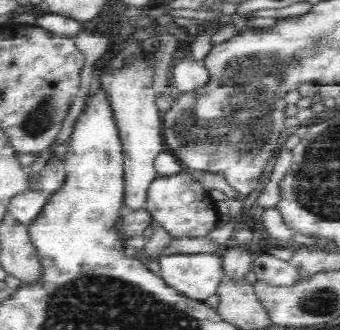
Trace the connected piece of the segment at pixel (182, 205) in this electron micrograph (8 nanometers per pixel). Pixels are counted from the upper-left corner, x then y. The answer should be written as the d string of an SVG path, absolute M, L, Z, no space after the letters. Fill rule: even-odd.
M183 171L173 177L157 176L147 191L146 205L152 219L165 228L173 238L205 237L209 235L218 221L216 202L191 174Z

